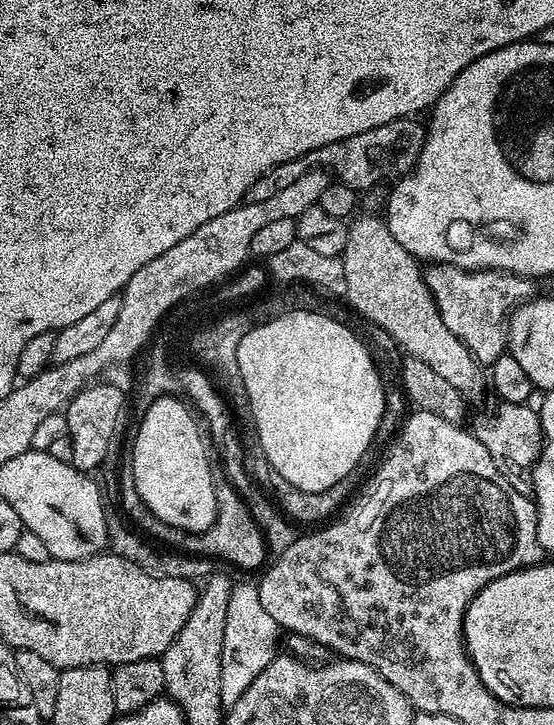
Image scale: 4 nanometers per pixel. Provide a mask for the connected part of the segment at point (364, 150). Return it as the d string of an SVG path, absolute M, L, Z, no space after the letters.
M405 118L386 122L386 126L378 126L374 130L366 130L357 136L346 138L342 142L334 142L330 146L322 146L313 152L307 152L304 156L294 158L290 162L282 162L274 166L272 171L262 174L250 190L246 190L243 203L256 203L271 198L281 189L285 189L290 182L297 181L302 175L312 169L325 169L339 183L355 190L372 188L379 180L384 180L388 175L392 178L411 172L416 159L420 157L426 128L419 124L419 119Z

